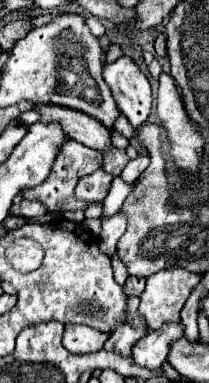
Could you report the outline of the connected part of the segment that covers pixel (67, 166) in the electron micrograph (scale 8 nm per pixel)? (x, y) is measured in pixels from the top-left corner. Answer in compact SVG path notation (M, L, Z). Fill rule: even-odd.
M67 140L65 152L61 152L61 154L57 156L57 162L55 162L53 168L51 168L51 174L49 174L47 182L43 182L41 186L35 186L35 188L31 188L31 190L25 190L25 192L23 192L23 198L27 198L27 200L41 200L41 204L45 204L47 212L85 210L89 204L85 204L83 200L77 200L77 198L73 196L73 190L75 190L79 178L85 176L85 174L95 172L97 168L101 168L101 162L103 162L101 152L97 152L97 150L93 150L93 148L87 148L87 146L83 146L83 144L77 144L75 140Z

